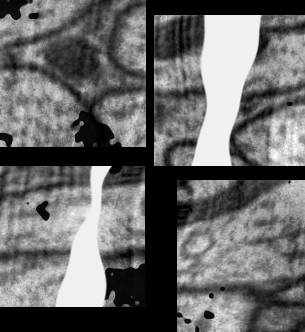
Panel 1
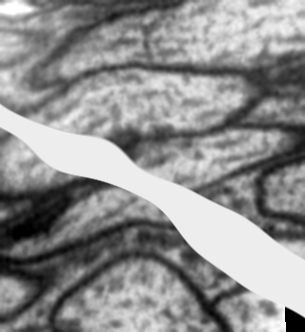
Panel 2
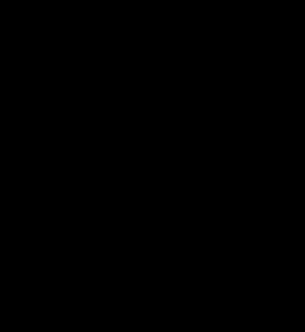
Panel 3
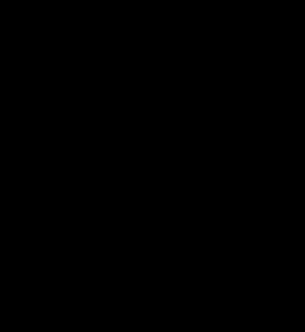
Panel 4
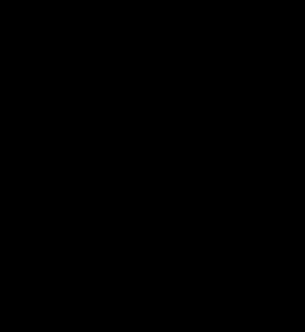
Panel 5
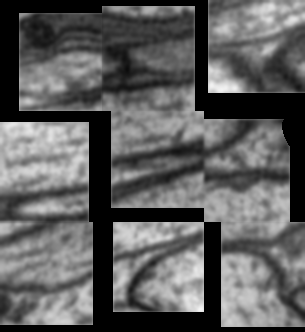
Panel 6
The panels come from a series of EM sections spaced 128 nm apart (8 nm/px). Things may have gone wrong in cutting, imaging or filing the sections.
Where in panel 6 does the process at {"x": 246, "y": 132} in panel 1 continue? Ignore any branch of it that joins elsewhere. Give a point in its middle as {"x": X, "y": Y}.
{"x": 230, "y": 300}

